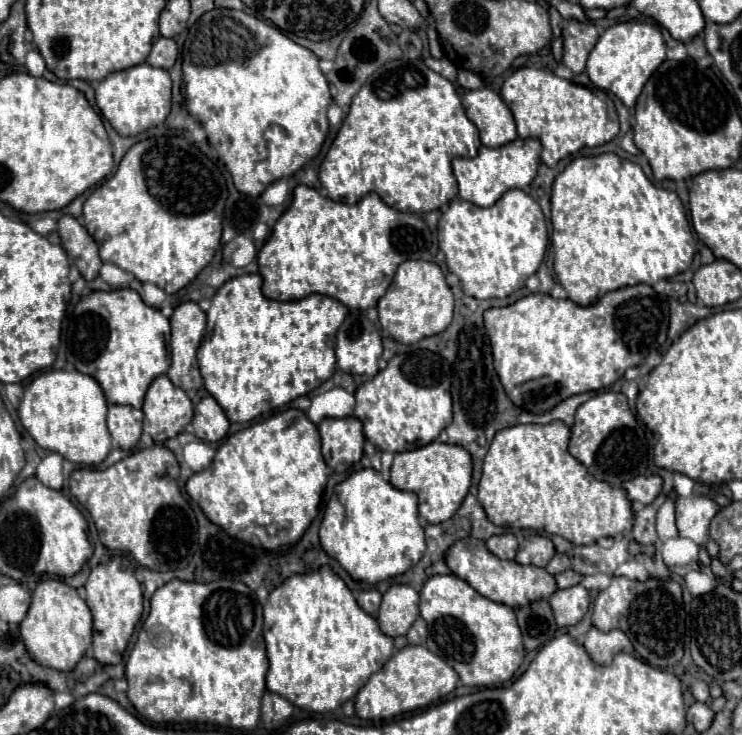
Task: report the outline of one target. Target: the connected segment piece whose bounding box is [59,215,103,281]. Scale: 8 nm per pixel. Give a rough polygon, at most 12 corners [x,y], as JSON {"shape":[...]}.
{"shape":[[73,215],[59,219],[61,245],[91,281],[101,257],[95,239]]}

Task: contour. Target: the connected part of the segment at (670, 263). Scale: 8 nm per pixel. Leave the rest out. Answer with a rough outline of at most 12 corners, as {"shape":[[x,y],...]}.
{"shape":[[615,153],[555,177],[567,297],[653,285],[695,255],[677,193]]}

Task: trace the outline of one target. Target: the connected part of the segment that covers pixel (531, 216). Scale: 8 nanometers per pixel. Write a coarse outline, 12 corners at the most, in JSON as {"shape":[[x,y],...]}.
{"shape":[[455,197],[439,219],[447,267],[475,299],[507,297],[539,269],[539,203]]}

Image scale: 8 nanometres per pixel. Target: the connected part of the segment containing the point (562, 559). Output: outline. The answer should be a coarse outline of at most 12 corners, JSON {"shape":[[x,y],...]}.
{"shape":[[557,553],[549,563],[551,575],[571,567],[567,555]]}

